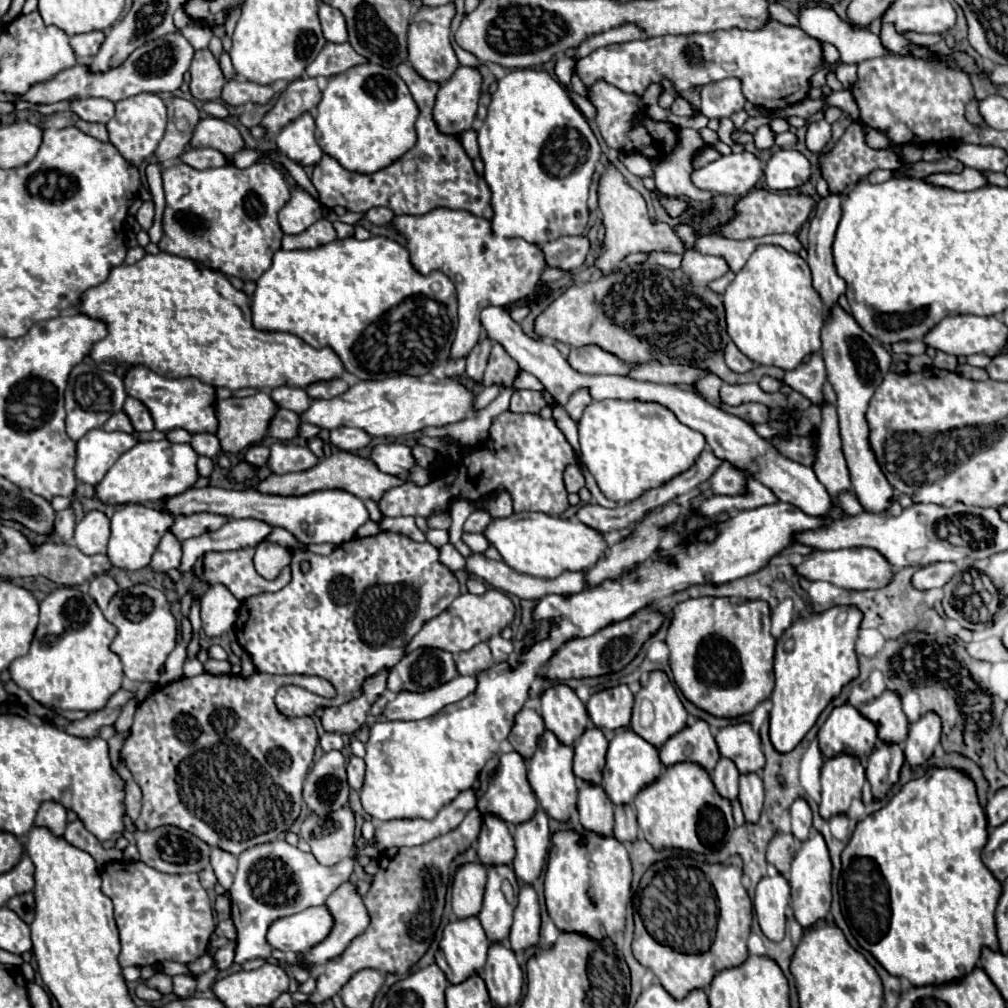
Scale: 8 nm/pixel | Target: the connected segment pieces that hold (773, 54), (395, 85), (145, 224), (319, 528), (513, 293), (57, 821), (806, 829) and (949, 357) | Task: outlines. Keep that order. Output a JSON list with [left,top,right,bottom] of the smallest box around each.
[[577,20,825,110],[315,62,417,174],[135,200,155,230],[165,488,369,546],[391,208,545,358],[35,802,67,836],[791,798,811,842],[933,350,957,370]]

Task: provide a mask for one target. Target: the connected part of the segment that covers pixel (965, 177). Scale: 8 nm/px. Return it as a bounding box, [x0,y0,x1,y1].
[927,168,987,190]

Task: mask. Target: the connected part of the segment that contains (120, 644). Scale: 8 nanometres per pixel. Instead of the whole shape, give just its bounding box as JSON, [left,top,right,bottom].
[105,584,177,682]

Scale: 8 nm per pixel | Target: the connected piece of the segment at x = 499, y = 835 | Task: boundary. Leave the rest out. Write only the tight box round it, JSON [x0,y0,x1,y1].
[477,814,515,866]

